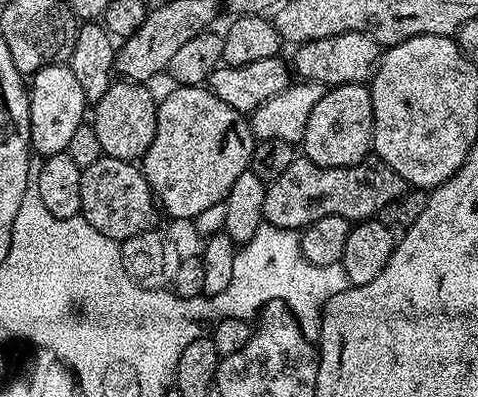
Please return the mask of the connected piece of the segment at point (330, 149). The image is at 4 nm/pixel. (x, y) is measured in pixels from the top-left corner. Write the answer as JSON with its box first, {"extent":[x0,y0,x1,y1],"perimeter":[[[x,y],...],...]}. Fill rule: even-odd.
{"extent":[303,83,373,167],"perimeter":[[[362,83],[326,88],[323,99],[319,99],[319,103],[315,103],[315,111],[311,111],[311,119],[307,119],[303,148],[304,156],[319,167],[347,167],[366,160],[373,148],[373,94],[370,86]]]}

